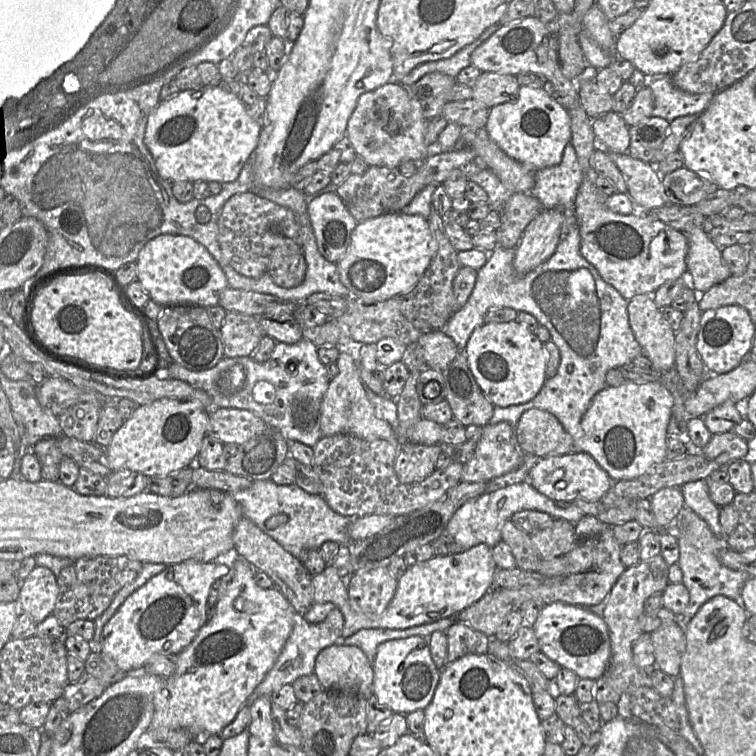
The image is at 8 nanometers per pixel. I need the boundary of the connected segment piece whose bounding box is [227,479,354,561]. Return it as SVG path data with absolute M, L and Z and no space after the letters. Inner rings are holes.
M271 479L255 480L247 489L227 493L239 504L243 516L250 519L266 535L276 540L300 561L303 561L304 552L319 549L326 541L334 541L347 546L353 543L348 533L348 526L354 518L335 512L322 495L310 494L295 483L279 485ZM281 514L287 516L284 524L280 524L275 529L266 526L267 520Z

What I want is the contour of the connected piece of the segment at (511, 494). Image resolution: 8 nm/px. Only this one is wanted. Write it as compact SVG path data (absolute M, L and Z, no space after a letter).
M526 480L494 492L484 492L466 501L452 516L446 531L454 538L454 542L462 547L463 551L481 543L492 548L501 541L501 529L505 521L510 520L514 513L522 510L537 510L549 514L554 519L565 519L572 524L585 515L576 506L562 508L557 501L539 493Z

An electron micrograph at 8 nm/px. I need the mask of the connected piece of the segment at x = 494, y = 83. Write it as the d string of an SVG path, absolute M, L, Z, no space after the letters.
M482 72L472 89L472 99L488 109L514 101L520 89L516 76Z

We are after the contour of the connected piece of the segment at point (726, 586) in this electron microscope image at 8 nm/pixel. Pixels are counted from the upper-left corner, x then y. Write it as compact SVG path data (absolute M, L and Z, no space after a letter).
M683 508L666 532L673 532L678 539L680 551L678 565L683 574L681 583L687 588L690 595L688 606L683 615L679 617L683 627L695 616L702 605L715 596L722 595L739 601L741 589L750 575L729 569L720 562L718 555L722 549L727 547L726 538L715 536L708 524L689 508Z

